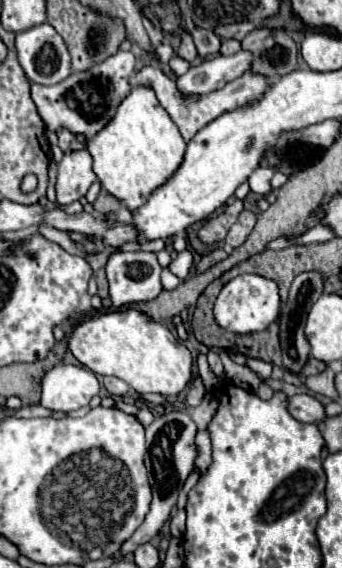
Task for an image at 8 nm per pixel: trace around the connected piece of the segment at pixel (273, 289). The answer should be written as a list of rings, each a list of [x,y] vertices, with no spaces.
[[[241,274],[223,286],[223,290],[215,300],[213,314],[215,322],[227,332],[249,334],[249,332],[263,332],[267,326],[271,326],[279,318],[279,310],[281,310],[281,296],[275,280],[257,274]]]

